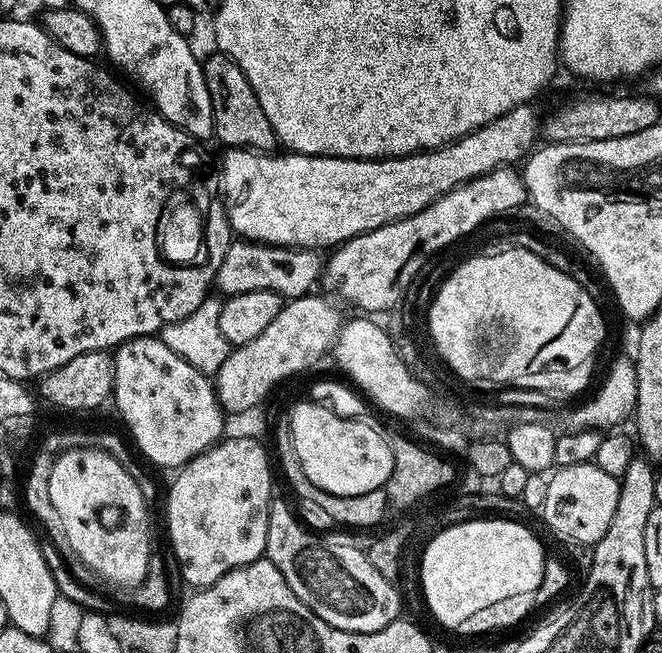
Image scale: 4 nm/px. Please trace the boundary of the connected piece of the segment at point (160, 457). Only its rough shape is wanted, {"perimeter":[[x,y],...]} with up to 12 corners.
{"perimeter":[[159,335],[114,349],[111,399],[150,463],[225,435],[213,381]]}

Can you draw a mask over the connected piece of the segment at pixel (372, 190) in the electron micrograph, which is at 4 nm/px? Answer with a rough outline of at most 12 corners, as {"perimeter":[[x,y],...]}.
{"perimeter":[[520,104],[411,156],[230,148],[237,237],[328,250],[537,147]]}

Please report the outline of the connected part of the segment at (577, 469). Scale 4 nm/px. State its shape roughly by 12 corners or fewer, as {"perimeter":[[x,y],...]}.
{"perimeter":[[594,462],[548,476],[544,520],[594,546],[618,510],[619,479]]}

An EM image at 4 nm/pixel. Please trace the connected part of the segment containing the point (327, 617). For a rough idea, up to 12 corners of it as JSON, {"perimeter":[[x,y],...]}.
{"perimeter":[[273,499],[266,558],[322,622],[377,632],[397,585]]}

